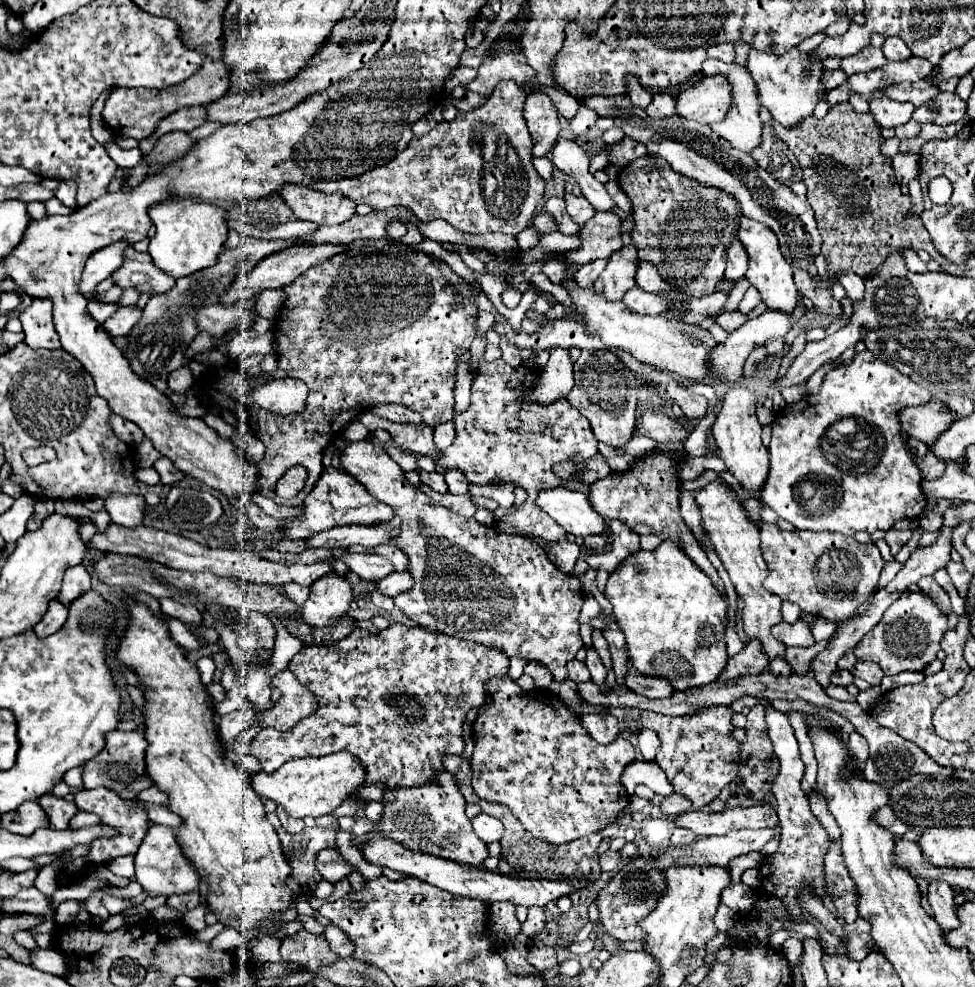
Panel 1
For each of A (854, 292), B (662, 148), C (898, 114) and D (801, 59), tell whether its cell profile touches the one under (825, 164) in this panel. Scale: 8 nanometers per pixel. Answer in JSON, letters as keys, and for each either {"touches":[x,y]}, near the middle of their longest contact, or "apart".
{"A":{"touches":[852,272]},"B":{"touches":[815,221]},"C":{"touches":[875,120]},"D":{"touches":[792,125]}}

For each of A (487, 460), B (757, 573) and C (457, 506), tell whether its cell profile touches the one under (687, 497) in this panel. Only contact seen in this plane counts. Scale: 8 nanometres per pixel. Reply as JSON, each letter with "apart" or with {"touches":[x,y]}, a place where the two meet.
{"A":"apart","B":{"touches":[700,518]},"C":"apart"}

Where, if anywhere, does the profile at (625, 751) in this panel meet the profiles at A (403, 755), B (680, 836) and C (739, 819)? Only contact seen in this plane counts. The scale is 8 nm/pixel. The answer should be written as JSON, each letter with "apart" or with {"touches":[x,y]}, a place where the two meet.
{"A":{"touches":[489,678]},"B":"apart","C":"apart"}

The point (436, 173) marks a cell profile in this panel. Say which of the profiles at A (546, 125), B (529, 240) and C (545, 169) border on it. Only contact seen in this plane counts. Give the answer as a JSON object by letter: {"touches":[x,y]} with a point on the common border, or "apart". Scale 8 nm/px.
{"A":{"touches":[526,124]},"B":{"touches":[522,230]},"C":{"touches":[537,170]}}

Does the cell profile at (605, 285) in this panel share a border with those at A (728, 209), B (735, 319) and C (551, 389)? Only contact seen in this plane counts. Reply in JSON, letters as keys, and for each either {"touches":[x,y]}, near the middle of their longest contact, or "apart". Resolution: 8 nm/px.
{"A":{"touches":[636,251]},"B":"apart","C":"apart"}

